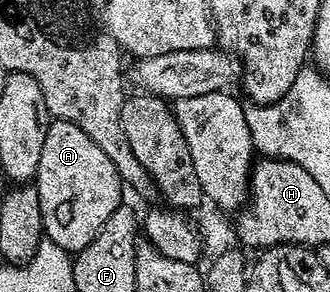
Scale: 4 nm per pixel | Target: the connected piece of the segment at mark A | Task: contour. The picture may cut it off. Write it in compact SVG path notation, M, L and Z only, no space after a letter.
M49 121L46 144L42 144L42 156L44 158L38 160L38 172L34 185L38 188L38 200L42 204L45 239L69 252L86 248L86 244L90 244L90 240L98 236L102 224L110 220L110 212L114 212L122 204L122 198L120 198L122 183L118 172L114 164L110 164L110 156L106 156L106 152L102 152L102 148L78 124L70 122Z

